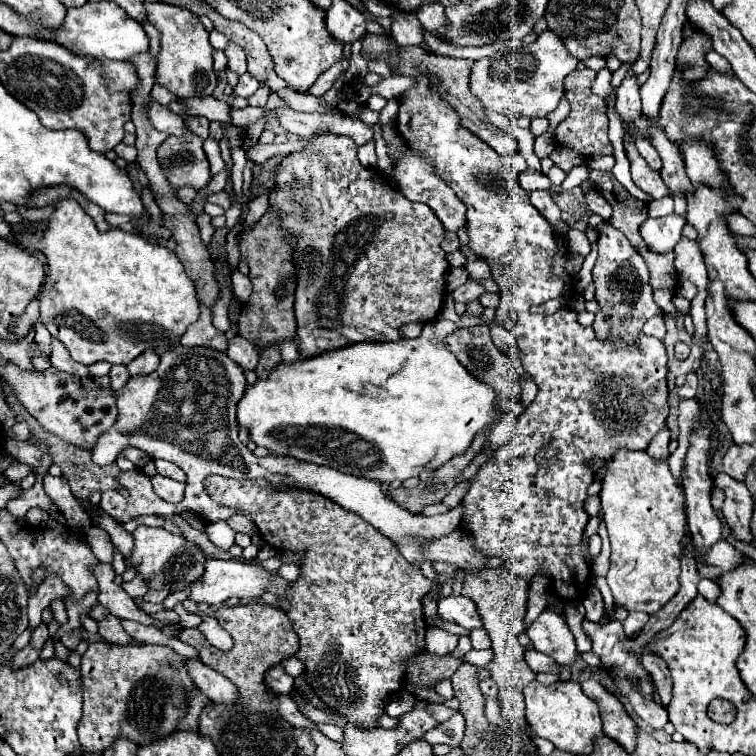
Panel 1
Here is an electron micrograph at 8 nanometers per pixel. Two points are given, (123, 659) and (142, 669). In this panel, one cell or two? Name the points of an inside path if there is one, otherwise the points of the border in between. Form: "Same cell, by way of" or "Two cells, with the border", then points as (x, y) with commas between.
Same cell, by way of (133, 663)

